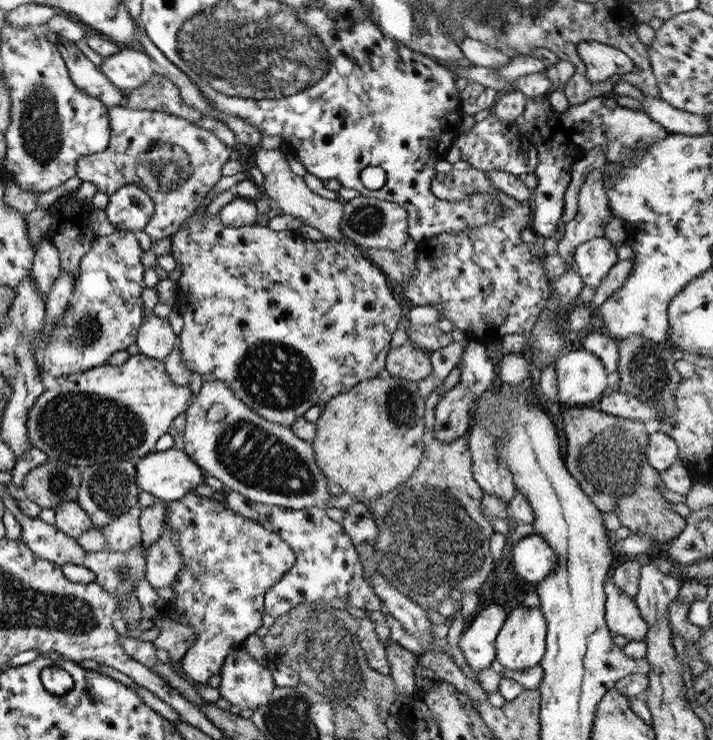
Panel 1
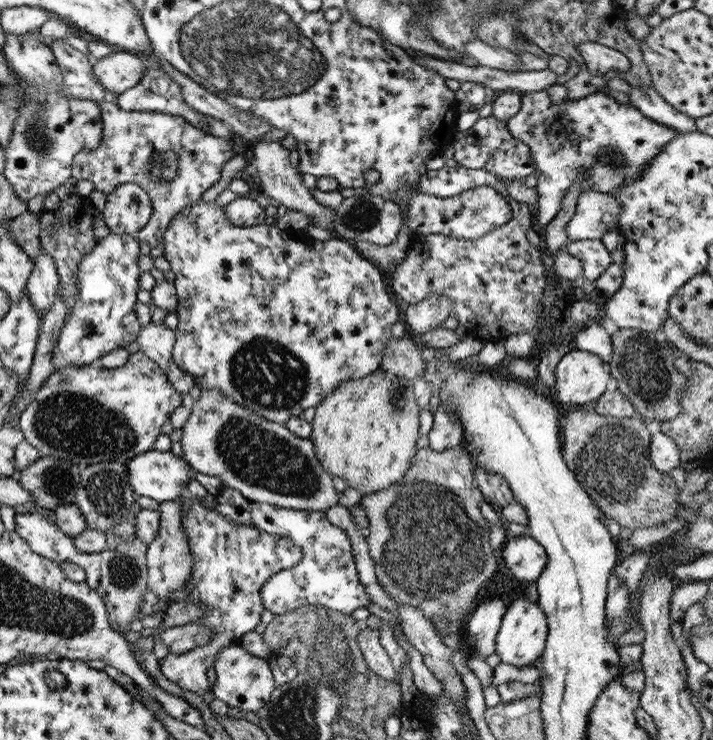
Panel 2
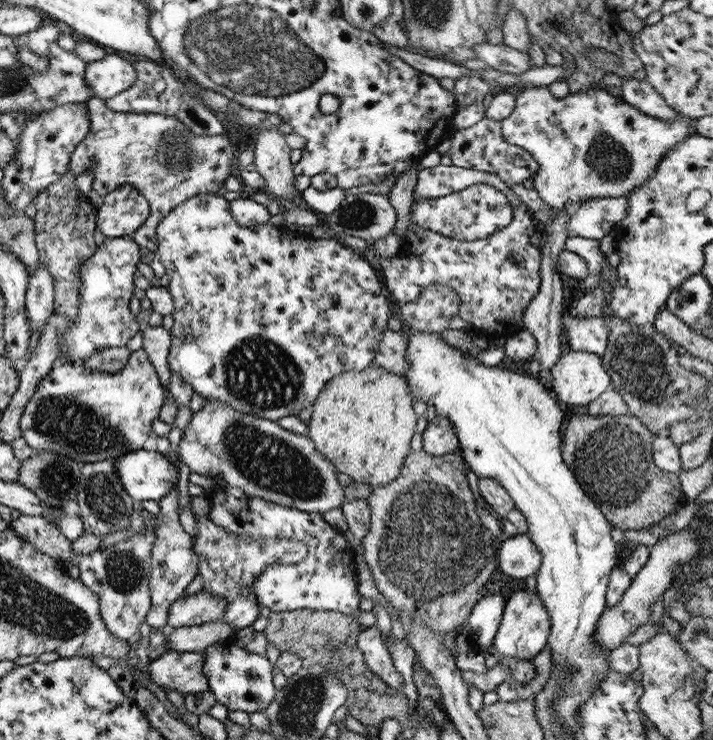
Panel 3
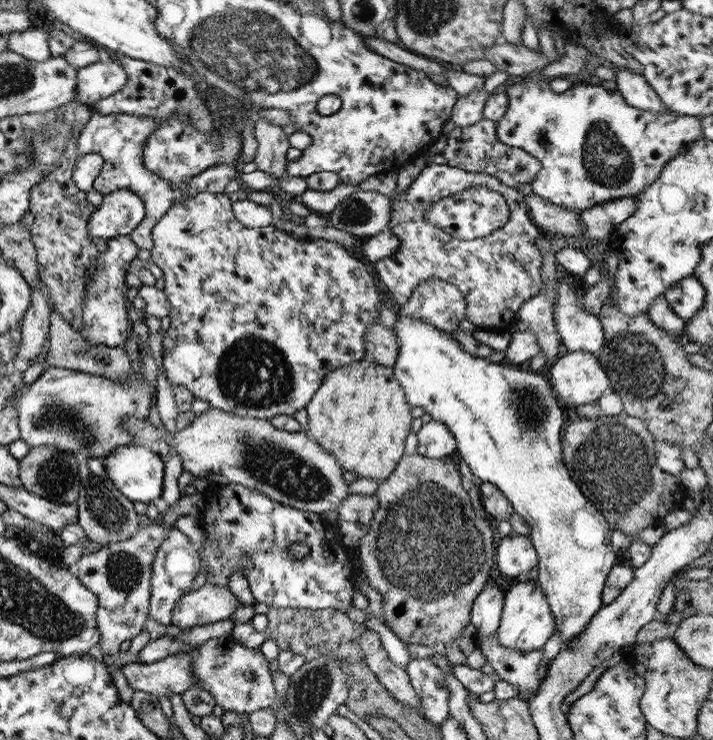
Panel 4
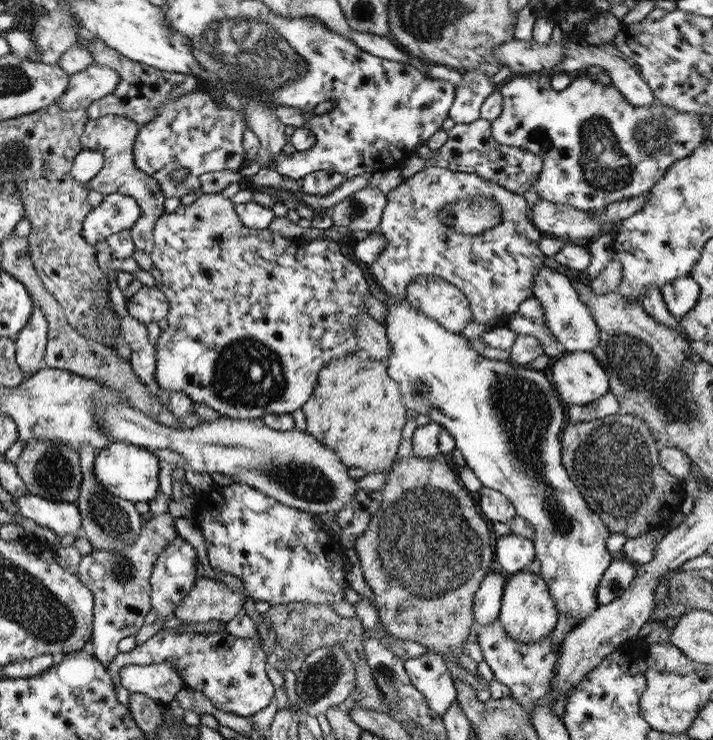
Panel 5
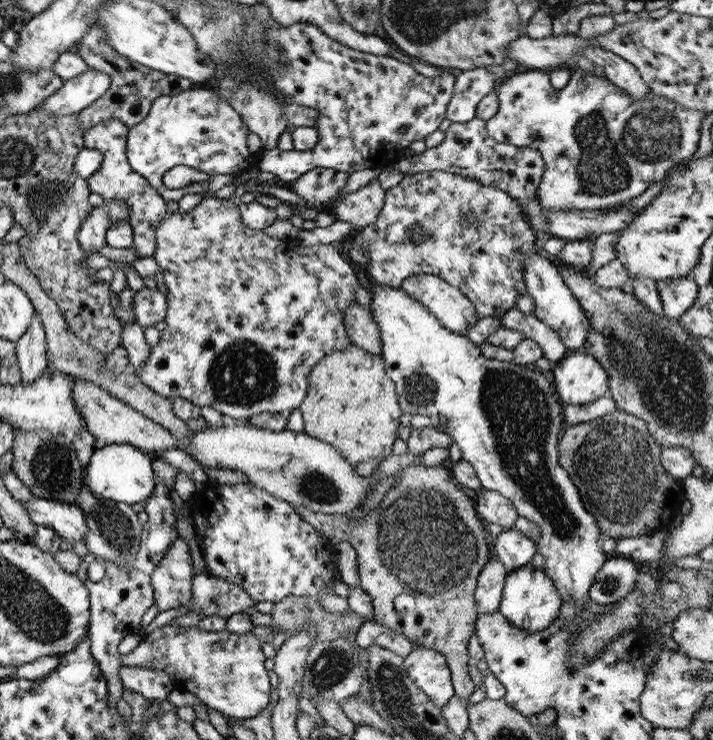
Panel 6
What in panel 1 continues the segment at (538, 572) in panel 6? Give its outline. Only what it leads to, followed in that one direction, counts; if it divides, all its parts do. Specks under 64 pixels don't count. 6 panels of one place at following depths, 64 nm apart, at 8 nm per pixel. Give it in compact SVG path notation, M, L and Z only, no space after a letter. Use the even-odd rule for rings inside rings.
M518 605L514 607L503 621L502 627L494 640L495 659L509 671L520 671L535 667L541 660L545 650L546 622L542 612L537 608Z

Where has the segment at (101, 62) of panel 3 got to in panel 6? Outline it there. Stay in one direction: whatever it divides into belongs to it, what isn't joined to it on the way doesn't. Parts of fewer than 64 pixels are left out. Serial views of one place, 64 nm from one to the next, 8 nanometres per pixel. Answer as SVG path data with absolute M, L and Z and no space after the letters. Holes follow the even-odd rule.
M88 68L79 76L62 81L62 85L53 94L44 98L33 109L46 110L58 118L78 113L97 100L108 89L109 83L108 74Z

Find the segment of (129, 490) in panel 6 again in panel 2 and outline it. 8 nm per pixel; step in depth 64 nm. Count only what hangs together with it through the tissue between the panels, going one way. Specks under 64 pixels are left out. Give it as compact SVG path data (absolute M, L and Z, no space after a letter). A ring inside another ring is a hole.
M151 449L136 454L124 463L124 467L126 468L126 482L128 482L132 492L137 496L152 498L157 503L178 500L181 490L194 476L192 468L180 455L178 457L175 455L174 449L165 452Z

